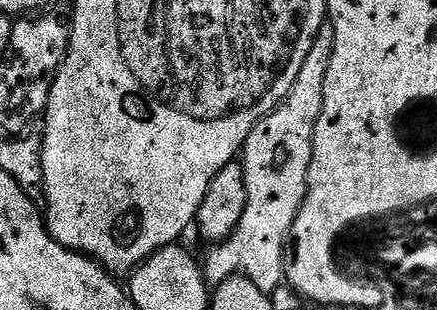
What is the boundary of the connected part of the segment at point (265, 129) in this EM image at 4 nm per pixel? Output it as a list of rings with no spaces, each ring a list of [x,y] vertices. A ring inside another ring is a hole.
[[[324,22],[305,62],[301,62],[301,74],[293,82],[291,93],[249,134],[243,143],[241,163],[247,183],[245,214],[237,230],[222,244],[212,247],[207,261],[201,267],[210,283],[218,286],[222,280],[242,274],[250,278],[265,293],[273,293],[285,280],[285,249],[289,244],[291,227],[307,197],[307,179],[313,154],[313,134],[317,118],[321,118],[321,106],[325,94],[325,74],[329,62],[333,62],[335,35],[330,22]]]

